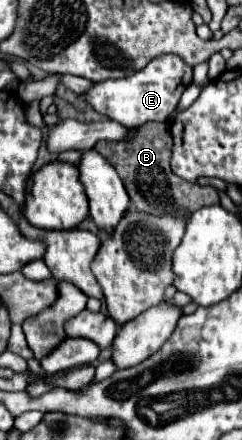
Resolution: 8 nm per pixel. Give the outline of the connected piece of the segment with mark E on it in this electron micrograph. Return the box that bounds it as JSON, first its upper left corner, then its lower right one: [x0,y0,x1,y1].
[84,55,192,129]

